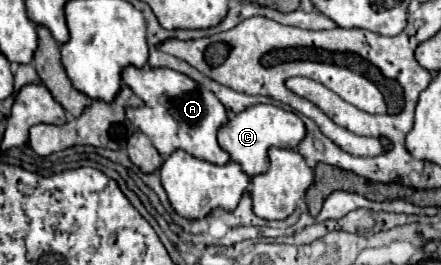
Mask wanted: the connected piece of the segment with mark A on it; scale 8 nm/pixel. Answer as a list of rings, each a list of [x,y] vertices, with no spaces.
[[[126,66],[122,70],[122,80],[144,102],[144,106],[126,108],[126,118],[152,140],[164,160],[178,148],[220,166],[230,160],[216,140],[216,134],[220,126],[228,122],[228,116],[222,102],[210,90],[198,86],[192,78],[172,68]]]

